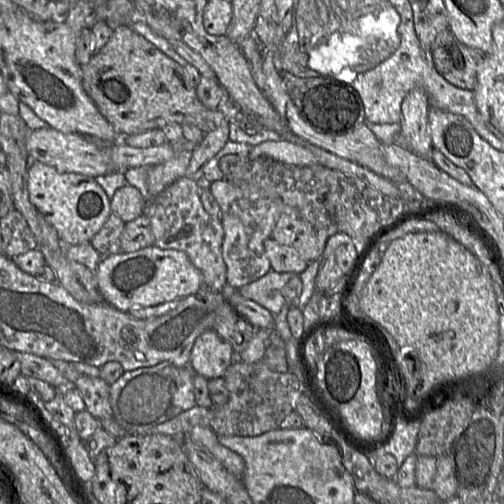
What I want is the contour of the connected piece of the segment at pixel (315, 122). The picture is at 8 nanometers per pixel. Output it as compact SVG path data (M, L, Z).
M279 69L279 75L287 94L297 107L300 115L318 134L351 132L360 124L365 123L362 100L351 84L332 76L300 78L284 69Z

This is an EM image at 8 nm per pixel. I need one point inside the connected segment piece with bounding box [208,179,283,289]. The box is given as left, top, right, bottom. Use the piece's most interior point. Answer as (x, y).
(248, 218)

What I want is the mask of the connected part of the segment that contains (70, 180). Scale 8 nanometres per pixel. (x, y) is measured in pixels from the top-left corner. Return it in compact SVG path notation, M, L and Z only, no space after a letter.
M31 162L28 169L29 200L38 213L56 230L64 248L89 242L110 216L110 198L94 178L77 173L60 173L42 162Z

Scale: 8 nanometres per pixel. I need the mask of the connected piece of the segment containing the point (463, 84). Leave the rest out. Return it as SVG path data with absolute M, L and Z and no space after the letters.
M449 28L440 32L432 45L433 64L437 72L453 86L465 90L474 91L478 67L484 56L482 51L459 42Z

